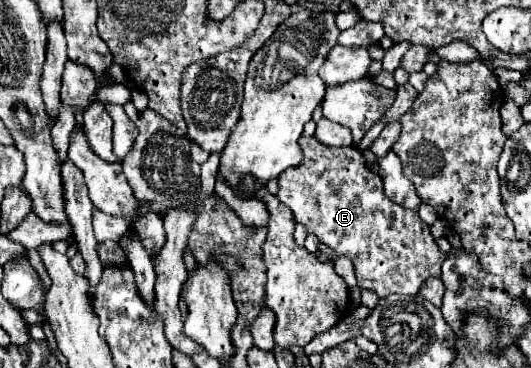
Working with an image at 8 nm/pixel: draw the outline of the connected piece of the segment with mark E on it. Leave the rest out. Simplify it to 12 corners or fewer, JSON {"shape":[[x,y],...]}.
{"shape":[[303,136],[295,222],[359,288],[415,296],[447,254],[357,146]]}

